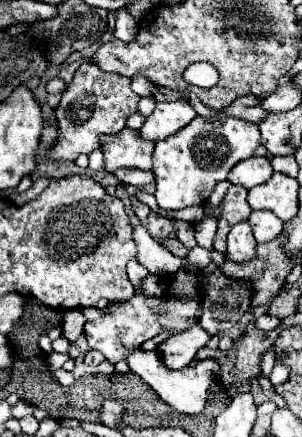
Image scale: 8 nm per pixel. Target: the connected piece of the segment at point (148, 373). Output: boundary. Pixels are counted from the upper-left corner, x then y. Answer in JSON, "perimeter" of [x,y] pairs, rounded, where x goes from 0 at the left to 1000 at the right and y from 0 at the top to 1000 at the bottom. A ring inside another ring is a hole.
{"perimeter":[[[444,801],[417,815],[424,838],[444,856],[457,856],[550,924],[563,924],[576,938],[589,938],[596,947],[623,947],[623,952],[649,952],[675,938],[682,920],[689,920],[689,902],[695,902],[695,879],[709,870],[709,860],[728,851],[728,833],[715,819],[689,819],[689,824],[662,824],[642,842],[603,842],[603,847],[563,847],[550,838],[536,838],[523,810],[503,805],[477,805],[477,801]]]}

